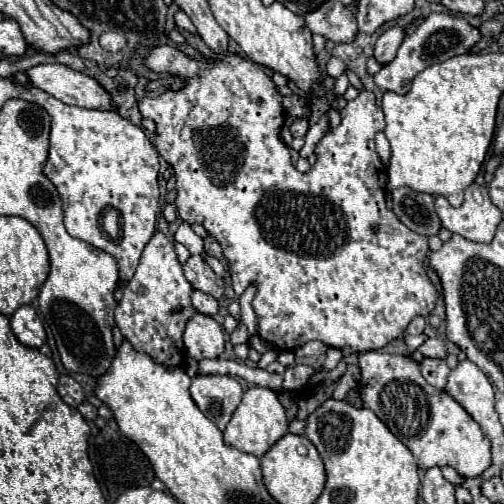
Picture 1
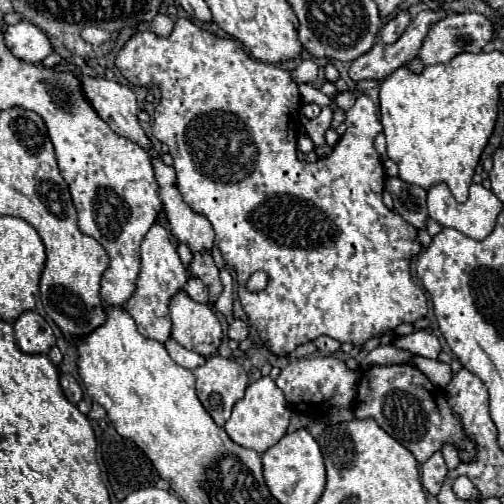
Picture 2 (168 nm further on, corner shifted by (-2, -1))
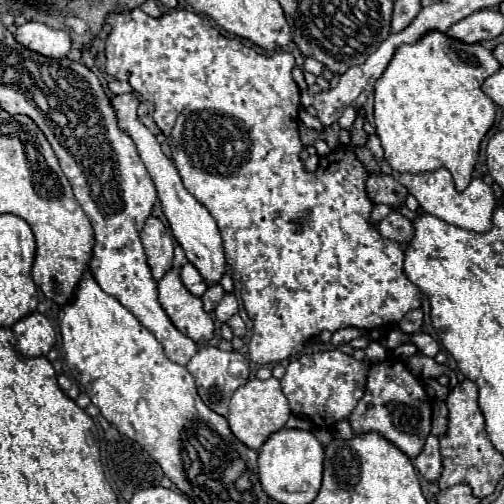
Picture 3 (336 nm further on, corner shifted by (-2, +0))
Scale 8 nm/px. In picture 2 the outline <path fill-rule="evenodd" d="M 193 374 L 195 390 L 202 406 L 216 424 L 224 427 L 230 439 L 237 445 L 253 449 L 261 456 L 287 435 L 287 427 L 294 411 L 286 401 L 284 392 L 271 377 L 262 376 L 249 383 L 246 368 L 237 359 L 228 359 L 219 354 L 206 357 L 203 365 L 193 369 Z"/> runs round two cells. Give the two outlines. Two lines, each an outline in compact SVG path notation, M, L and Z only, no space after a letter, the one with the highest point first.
M215 354L206 357L203 365L193 369L193 374L195 375L195 390L202 406L208 411L210 417L216 421L216 424L224 426L230 418L234 404L244 397L249 384L246 368L237 359L228 359Z
M262 376L247 385L244 397L234 404L230 418L223 426L234 443L253 449L260 456L287 435L287 427L294 412L286 401L284 392L270 378Z

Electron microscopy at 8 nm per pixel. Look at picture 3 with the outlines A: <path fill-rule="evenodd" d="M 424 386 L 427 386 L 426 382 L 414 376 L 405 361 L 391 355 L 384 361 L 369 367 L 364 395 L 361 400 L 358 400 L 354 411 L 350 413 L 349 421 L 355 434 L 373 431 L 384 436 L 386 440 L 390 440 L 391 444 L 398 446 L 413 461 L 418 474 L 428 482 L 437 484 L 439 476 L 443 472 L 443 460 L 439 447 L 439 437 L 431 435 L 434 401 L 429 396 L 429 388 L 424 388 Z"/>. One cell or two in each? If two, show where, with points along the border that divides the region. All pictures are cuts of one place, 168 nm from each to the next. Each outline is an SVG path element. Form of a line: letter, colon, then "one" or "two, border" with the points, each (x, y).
A: two, border (430, 435), (425, 438), (421, 451), (413, 461)

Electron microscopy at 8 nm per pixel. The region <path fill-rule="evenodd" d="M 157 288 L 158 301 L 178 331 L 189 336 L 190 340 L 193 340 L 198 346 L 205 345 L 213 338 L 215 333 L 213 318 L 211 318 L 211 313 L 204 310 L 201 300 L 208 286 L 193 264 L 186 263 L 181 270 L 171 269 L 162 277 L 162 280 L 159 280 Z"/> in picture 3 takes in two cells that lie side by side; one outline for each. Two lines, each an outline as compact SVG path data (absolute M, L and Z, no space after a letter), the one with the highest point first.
M186 263L186 265L179 270L179 273L185 288L189 290L191 294L194 294L194 296L201 298L208 289L208 286L204 278L202 278L202 275L200 275L200 272L198 272L198 269L196 269L193 264Z
M171 269L157 283L158 301L178 331L203 346L214 335L211 313L204 310L201 298L191 294L182 283L179 270Z

